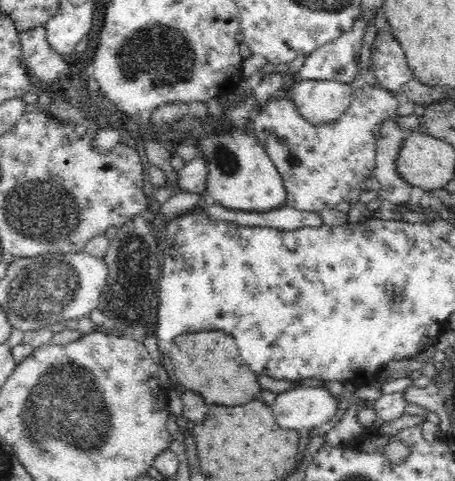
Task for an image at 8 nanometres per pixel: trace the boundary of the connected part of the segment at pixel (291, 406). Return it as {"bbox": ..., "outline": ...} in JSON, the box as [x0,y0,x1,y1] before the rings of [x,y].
{"bbox":[271,387,340,433],"outline":[[[301,387],[278,394],[271,406],[275,422],[281,428],[299,433],[311,430],[331,420],[337,412],[340,399],[322,387]]]}

